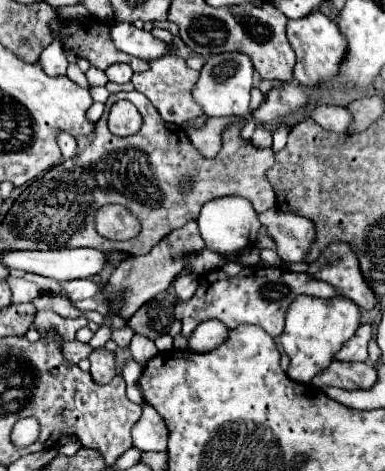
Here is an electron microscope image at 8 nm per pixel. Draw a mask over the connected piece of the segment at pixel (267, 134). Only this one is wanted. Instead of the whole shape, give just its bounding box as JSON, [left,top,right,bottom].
[251,125,271,149]

